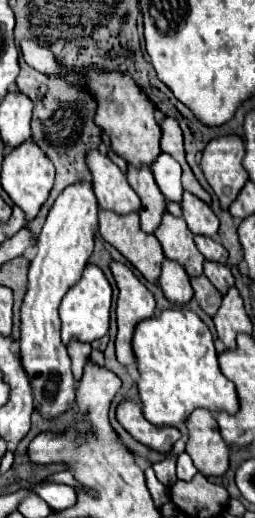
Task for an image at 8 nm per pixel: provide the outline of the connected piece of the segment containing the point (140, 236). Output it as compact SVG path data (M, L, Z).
M99 210L99 232L105 242L115 246L149 282L157 282L163 250L153 234L139 228L139 214L117 214Z

